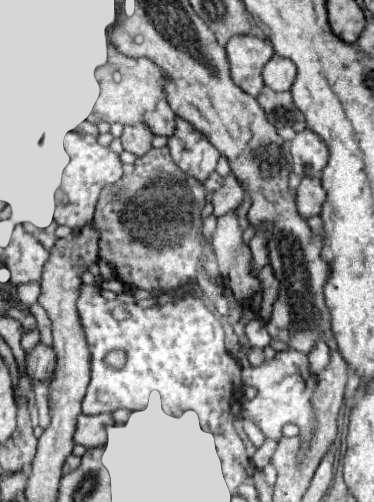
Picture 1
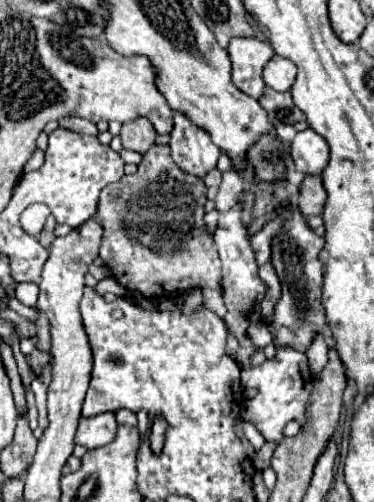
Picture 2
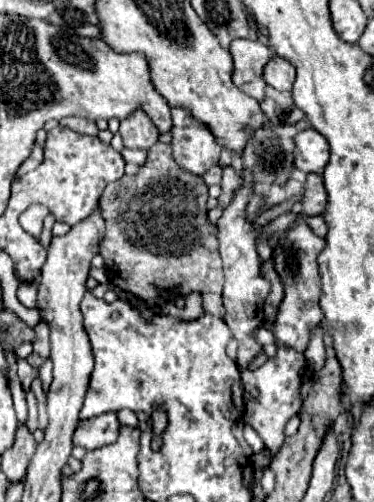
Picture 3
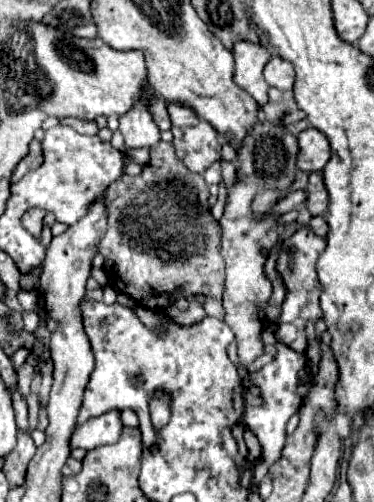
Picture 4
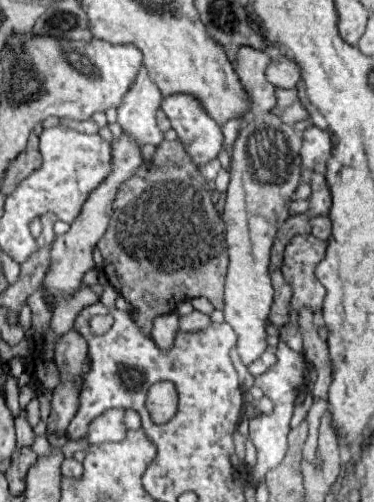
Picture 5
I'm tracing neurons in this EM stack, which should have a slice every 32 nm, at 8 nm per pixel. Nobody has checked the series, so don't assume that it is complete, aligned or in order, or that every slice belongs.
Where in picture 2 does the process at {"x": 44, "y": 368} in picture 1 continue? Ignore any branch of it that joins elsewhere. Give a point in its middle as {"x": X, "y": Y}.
{"x": 38, "y": 360}

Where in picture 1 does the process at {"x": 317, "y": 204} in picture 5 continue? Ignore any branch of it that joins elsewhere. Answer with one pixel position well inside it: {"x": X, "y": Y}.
{"x": 311, "y": 195}

